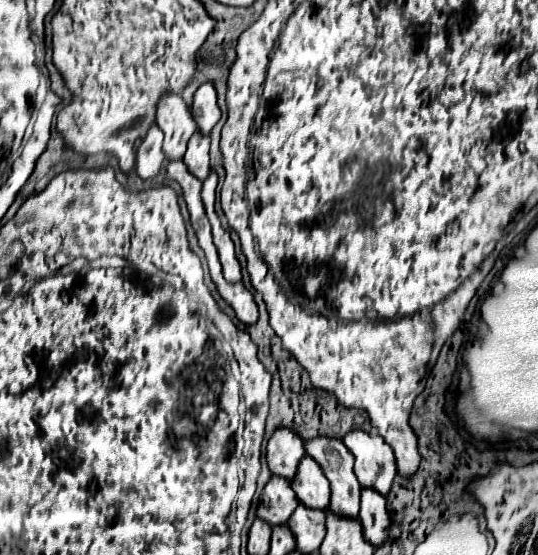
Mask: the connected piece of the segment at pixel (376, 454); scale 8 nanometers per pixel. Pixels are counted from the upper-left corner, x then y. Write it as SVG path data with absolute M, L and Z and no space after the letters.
M352 430L344 436L344 444L356 456L354 472L360 486L386 494L396 476L396 460L392 448L380 438L364 430Z

